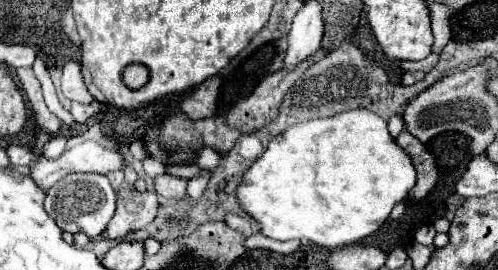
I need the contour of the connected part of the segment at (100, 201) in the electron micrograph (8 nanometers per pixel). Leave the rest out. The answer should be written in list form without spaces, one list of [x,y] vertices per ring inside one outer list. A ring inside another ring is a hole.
[[[73,173],[73,175],[67,175],[65,179],[57,181],[47,191],[45,209],[63,231],[69,231],[69,233],[83,231],[89,237],[97,237],[105,231],[107,223],[111,221],[111,217],[117,209],[117,197],[115,197],[115,191],[105,175]]]

